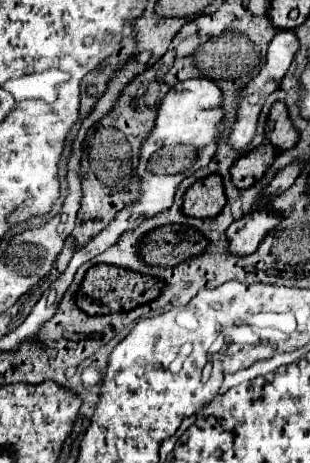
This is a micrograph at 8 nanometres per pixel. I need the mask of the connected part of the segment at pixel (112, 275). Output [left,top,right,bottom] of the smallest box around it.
[74,265,164,315]

